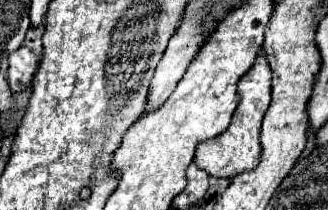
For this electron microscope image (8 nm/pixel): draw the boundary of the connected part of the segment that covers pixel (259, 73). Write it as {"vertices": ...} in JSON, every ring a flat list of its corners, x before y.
{"vertices":[[262,50,258,54,254,66,238,82,240,102,234,110,230,126,222,134,218,134,216,138,200,142,196,146,194,162,198,164,198,168,204,168,210,176,234,178,242,170,250,170,258,164,258,158,260,158,260,126,262,126,262,118,264,118,268,104,270,104,270,82,272,82,272,76,270,76,270,66,268,66,268,56]]}

